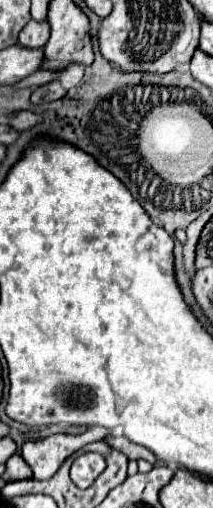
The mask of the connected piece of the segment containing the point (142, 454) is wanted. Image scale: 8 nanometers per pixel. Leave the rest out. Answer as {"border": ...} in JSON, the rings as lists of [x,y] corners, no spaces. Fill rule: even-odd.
{"border":[[[108,437],[106,439],[106,443],[110,445],[110,447],[114,447],[114,449],[120,449],[128,459],[144,459],[144,461],[148,461],[148,463],[156,463],[156,457],[146,449],[146,447],[140,447],[140,445],[136,445],[136,443],[132,443],[132,441],[128,441],[126,437]]]}

